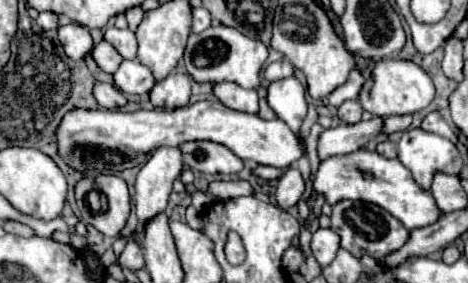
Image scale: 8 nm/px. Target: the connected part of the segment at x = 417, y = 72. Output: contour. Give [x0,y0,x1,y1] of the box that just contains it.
[359,58,435,116]

